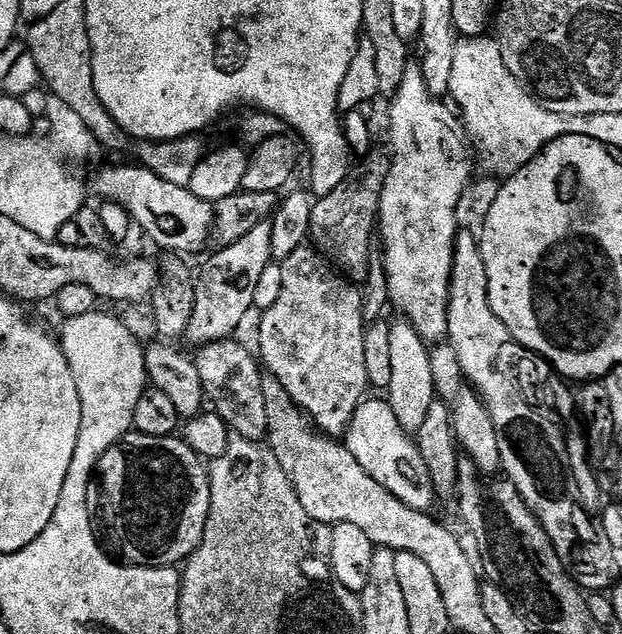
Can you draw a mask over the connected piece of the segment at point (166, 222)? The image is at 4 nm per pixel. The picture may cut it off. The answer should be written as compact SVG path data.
M132 164L132 166L103 166L95 174L95 179L93 179L91 182L91 190L96 194L97 197L99 197L99 200L102 200L103 202L119 203L119 205L122 206L123 211L127 214L128 219L130 219L134 225L140 226L140 228L144 230L148 239L150 239L154 245L156 242L156 244L159 245L161 249L167 250L163 252L170 252L175 256L188 256L187 254L201 253L203 250L203 245L208 245L211 236L211 230L215 226L214 205L212 205L210 202L206 202L205 200L201 200L197 196L193 196L191 189L186 186L182 186L181 184L169 184L169 180L161 180L161 176L157 176L153 172L149 172L146 168L144 168L144 166L138 164Z

